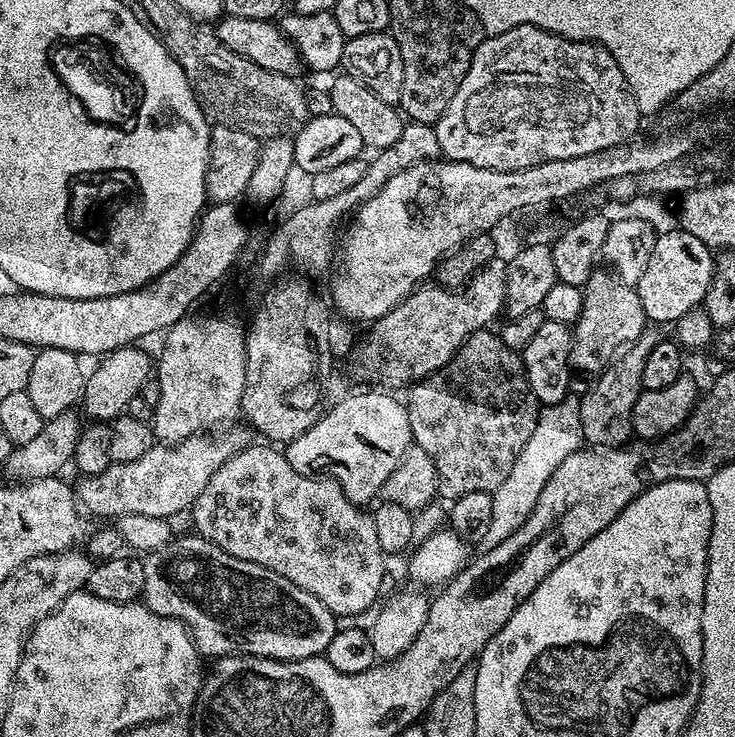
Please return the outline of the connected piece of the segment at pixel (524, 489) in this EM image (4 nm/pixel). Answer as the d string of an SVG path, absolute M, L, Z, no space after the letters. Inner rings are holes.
M569 394L562 398L562 402L541 407L540 417L534 426L534 434L530 434L526 446L522 446L522 454L514 458L514 467L510 475L498 490L492 493L492 509L490 510L490 526L486 530L486 538L479 542L481 549L498 546L498 542L506 542L518 526L530 518L534 506L538 502L538 494L542 494L546 482L550 482L550 474L570 458L570 454L579 452L585 443L582 434L582 418L580 417L580 396Z

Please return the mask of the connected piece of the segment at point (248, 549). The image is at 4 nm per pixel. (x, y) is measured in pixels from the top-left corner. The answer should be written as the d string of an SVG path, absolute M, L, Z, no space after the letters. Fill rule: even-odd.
M253 442L240 452L233 454L226 462L222 462L222 466L218 466L218 470L214 470L214 478L210 478L210 482L206 482L206 490L202 490L202 494L198 494L196 503L192 505L190 511L195 531L203 540L208 540L214 546L226 550L226 554L230 554L234 558L249 560L258 566L266 566L266 570L274 570L278 574L282 574L282 578L294 582L294 586L306 590L306 594L314 594L314 598L318 598L318 602L322 602L322 606L326 606L326 610L330 610L332 615L337 618L360 616L372 603L374 603L373 605L377 603L376 595L379 594L380 587L384 584L386 553L382 550L382 546L378 546L378 530L374 530L371 515L361 505L350 502L350 498L346 498L342 486L338 486L336 480L330 480L327 476L321 475L298 474L298 470L294 470L294 466L290 466L290 462L284 457L283 451L279 447L269 446L264 442Z

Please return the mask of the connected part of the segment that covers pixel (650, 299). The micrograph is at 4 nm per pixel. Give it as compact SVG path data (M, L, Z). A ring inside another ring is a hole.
M683 230L663 232L657 235L654 251L650 253L650 262L646 262L646 270L642 278L634 285L638 298L642 302L642 310L649 321L656 324L671 325L682 314L701 307L706 298L706 290L712 288L712 270L714 252L694 234Z

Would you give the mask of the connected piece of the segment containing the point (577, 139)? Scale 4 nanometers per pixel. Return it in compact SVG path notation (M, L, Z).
M523 24L522 26L514 26L514 30L506 30L497 36L481 39L476 53L472 55L470 70L462 78L454 98L450 98L442 118L434 127L440 143L440 151L447 159L482 166L486 170L505 172L506 170L526 170L526 166L538 166L547 160L578 158L582 154L594 154L598 150L627 144L637 135L635 132L639 130L640 123L642 123L642 117L638 110L638 102L634 102L634 94L628 89L626 78L622 74L618 62L614 62L610 50L606 50L601 44L594 44L590 40L562 38L558 34L542 30L538 26Z

